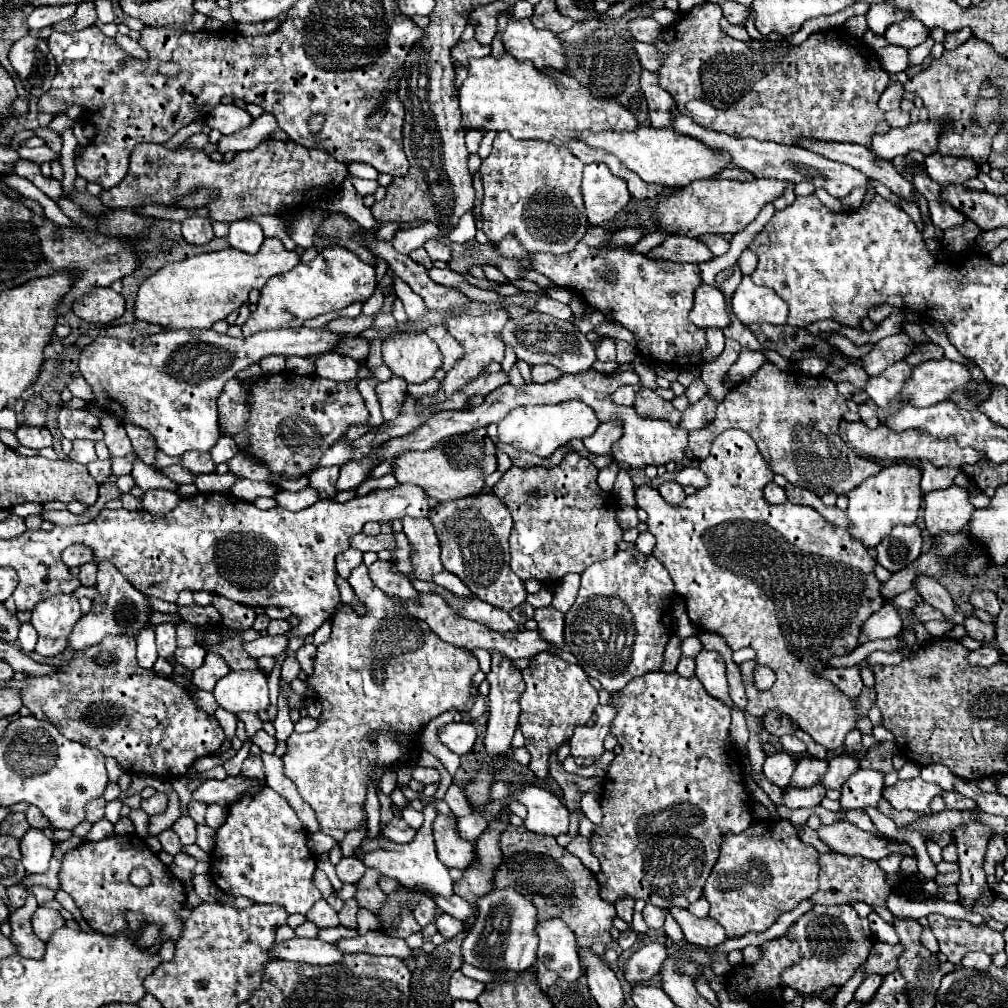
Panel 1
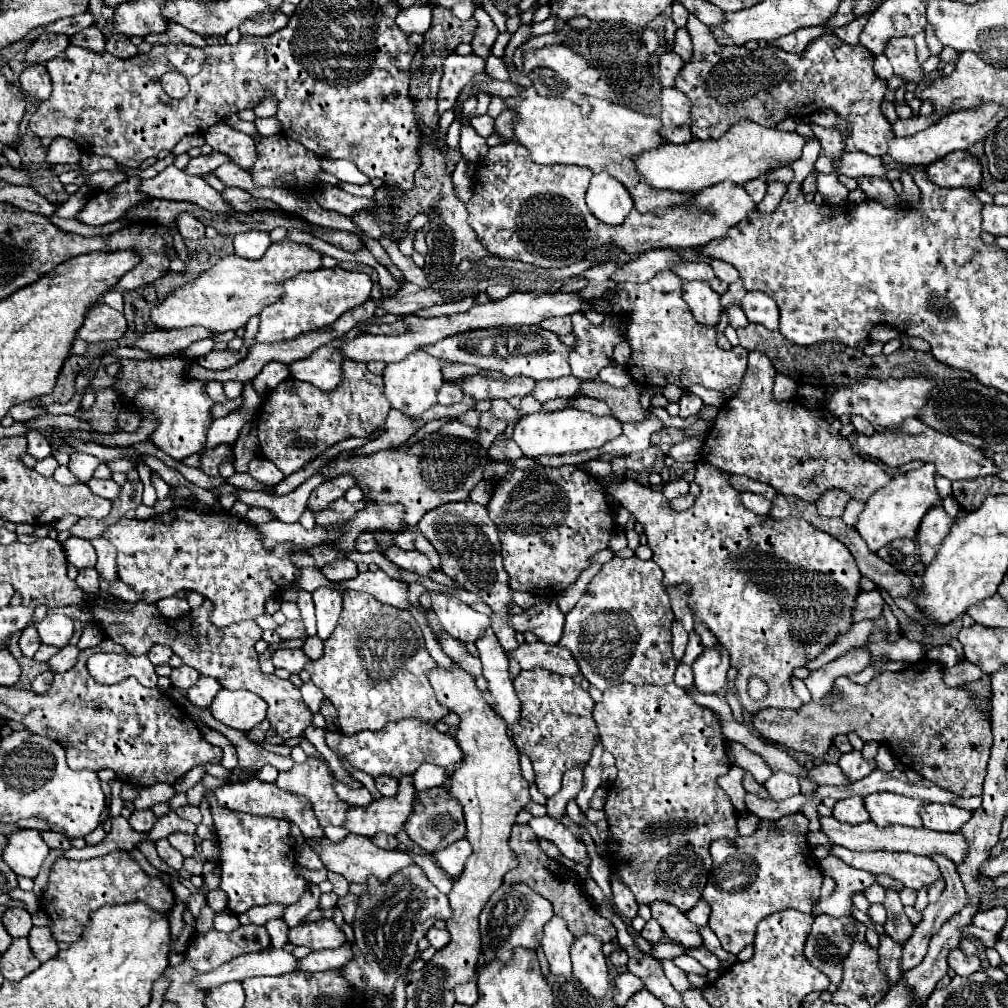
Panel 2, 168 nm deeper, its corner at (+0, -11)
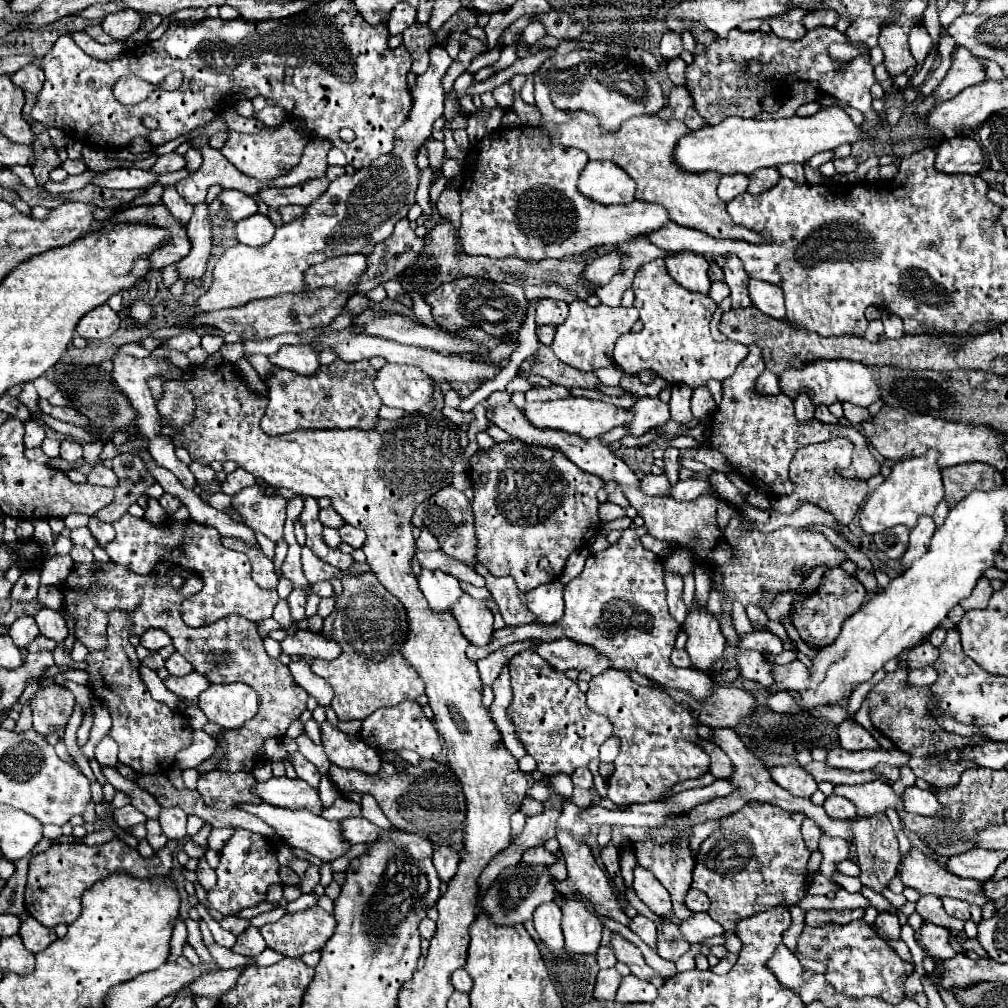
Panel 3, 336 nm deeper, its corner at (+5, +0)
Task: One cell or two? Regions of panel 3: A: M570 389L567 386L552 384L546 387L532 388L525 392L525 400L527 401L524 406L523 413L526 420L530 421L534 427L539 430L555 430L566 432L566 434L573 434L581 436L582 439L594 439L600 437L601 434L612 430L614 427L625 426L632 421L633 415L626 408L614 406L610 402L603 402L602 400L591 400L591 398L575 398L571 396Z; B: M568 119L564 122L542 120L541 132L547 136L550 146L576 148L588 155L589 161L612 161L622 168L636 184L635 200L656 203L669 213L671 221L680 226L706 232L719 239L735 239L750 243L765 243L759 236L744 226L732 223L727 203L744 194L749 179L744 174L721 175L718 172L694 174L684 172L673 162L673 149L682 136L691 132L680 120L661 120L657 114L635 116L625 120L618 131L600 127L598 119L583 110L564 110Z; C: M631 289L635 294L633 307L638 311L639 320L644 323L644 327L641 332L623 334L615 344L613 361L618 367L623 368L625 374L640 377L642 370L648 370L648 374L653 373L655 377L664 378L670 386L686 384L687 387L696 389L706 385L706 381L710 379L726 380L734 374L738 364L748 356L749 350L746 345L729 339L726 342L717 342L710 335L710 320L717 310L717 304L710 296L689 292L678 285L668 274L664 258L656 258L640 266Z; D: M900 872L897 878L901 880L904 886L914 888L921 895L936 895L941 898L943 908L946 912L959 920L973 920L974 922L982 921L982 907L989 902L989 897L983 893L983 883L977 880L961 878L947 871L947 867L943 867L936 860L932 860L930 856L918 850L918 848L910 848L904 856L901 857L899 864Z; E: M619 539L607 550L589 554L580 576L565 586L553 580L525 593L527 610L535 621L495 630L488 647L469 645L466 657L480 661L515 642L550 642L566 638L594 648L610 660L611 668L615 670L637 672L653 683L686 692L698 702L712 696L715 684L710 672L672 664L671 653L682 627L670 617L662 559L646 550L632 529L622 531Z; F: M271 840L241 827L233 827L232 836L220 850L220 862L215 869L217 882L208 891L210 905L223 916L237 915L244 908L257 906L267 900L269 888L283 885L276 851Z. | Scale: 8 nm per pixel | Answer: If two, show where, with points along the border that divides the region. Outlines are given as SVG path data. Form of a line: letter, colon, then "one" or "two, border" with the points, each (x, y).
A: two, border (570, 395), (562, 398), (527, 402)
B: two, border (721, 175), (716, 192), (726, 203)
C: one
D: two, border (941, 898), (950, 896), (964, 899), (981, 907)
E: two, border (565, 586), (562, 590), (564, 603), (562, 616), (551, 623), (535, 621)
F: one

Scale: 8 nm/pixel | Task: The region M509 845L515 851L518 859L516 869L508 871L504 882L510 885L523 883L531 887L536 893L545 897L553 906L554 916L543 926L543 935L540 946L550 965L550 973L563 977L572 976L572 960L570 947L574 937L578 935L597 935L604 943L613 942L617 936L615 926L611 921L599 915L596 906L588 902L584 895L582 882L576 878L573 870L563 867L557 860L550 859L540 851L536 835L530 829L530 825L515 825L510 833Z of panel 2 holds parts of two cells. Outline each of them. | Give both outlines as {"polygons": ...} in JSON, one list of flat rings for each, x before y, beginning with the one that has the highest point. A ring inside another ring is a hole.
{"polygons":[[[515,825,510,833,509,845,515,851,518,859,516,869,508,871,504,877,504,882,510,885,523,883,531,887,536,893,545,897,553,906,554,915,565,919,569,931,574,937,578,935,597,935,604,943,613,942,617,936,615,926,611,921,599,915,596,906,588,902,588,897,584,895,582,882,576,878,573,870,563,867,557,860,550,859,540,851,536,835,530,829,530,825]],[[554,915,543,926,540,946,550,965,550,973,563,977,572,976,572,960,570,947,574,936,569,931,565,919]]]}

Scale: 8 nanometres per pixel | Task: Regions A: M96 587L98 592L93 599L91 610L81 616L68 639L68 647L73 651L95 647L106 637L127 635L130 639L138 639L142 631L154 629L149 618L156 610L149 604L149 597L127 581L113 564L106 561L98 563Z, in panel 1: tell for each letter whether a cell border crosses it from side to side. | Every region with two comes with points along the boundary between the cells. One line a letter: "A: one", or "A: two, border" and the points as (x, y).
A: one

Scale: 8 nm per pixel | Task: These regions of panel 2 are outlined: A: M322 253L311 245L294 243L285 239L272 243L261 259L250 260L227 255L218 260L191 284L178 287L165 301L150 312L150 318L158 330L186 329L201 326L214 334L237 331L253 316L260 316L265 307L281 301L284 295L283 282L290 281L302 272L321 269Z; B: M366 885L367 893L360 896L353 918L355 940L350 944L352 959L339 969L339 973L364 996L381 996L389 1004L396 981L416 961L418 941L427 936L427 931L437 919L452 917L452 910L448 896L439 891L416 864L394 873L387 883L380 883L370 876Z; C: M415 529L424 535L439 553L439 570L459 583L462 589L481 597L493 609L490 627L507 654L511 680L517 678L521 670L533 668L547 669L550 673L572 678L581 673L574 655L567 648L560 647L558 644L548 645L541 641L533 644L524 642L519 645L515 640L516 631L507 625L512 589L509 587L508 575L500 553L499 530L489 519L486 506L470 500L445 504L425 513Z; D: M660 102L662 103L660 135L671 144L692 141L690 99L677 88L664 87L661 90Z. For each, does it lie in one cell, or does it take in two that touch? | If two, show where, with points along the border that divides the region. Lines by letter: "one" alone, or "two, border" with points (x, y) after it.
A: one
B: one
C: two, border (518, 644), (511, 652), (511, 656), (521, 669)
D: one

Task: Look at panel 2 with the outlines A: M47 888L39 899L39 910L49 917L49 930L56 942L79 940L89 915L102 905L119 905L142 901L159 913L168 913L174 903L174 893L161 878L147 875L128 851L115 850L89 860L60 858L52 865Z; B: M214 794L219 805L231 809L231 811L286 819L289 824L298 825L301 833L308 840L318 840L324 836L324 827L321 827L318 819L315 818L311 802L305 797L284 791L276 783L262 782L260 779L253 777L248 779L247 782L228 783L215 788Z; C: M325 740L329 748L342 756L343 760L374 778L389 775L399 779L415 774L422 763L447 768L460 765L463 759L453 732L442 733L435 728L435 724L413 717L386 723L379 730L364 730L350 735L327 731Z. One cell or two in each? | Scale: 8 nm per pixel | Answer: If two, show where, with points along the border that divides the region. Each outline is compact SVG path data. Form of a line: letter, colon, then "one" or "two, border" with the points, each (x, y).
A: one
B: one
C: one

